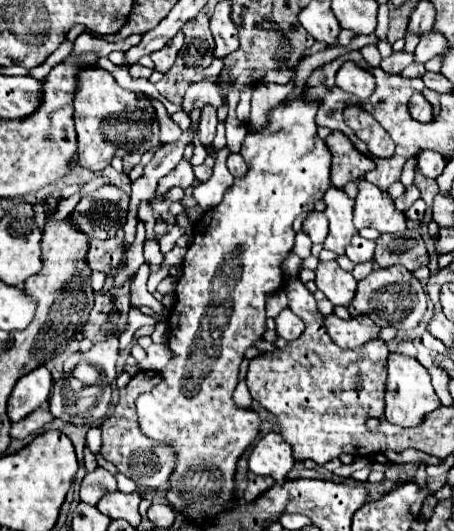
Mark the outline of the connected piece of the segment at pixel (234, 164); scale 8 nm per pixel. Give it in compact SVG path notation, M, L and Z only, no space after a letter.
M230 153L226 165L228 165L228 171L230 171L234 177L242 177L242 175L246 173L246 163L244 163L244 159L242 159L240 153Z

